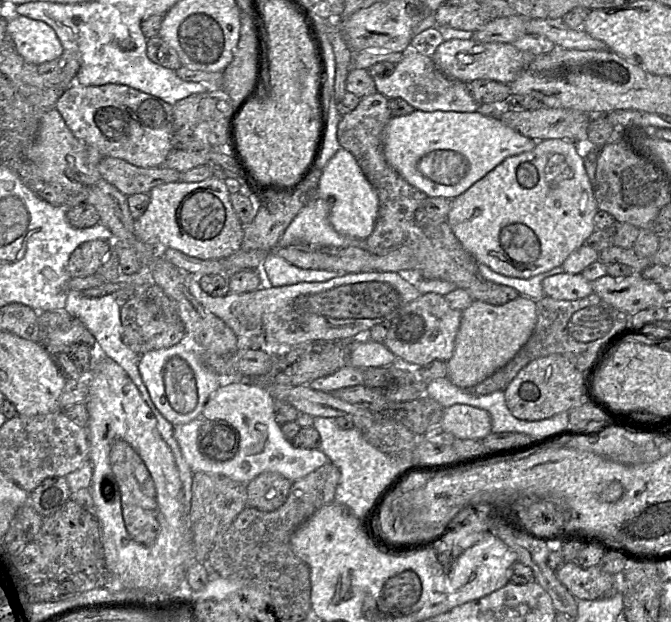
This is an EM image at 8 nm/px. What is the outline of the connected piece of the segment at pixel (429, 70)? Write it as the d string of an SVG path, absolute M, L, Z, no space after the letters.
M411 46L402 53L402 60L395 65L390 76L373 77L377 92L388 99L402 98L415 110L424 112L475 112L478 109L479 104L471 96L466 83L446 76L438 69L431 57L418 53Z

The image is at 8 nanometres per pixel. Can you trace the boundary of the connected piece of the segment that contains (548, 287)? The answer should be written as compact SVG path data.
M560 273L547 277L542 282L542 287L546 296L556 300L574 301L593 293L591 282L581 273Z

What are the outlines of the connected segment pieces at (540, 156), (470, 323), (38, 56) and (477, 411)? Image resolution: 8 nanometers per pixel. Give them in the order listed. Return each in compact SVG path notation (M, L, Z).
M548 139L537 141L535 148L531 151L506 158L463 194L451 200L447 222L459 242L476 259L478 264L486 265L494 272L507 277L529 279L561 266L572 252L584 245L586 239L595 230L594 216L597 211L598 207L595 201L593 187L584 166L582 145L570 140Z
M520 295L518 298L498 306L473 300L471 305L461 312L461 321L454 342L453 355L447 361L447 378L463 389L470 389L481 383L504 367L517 354L531 337L536 323L536 302L528 297Z
M18 15L8 21L7 30L18 53L29 63L41 65L63 53L55 30L43 21Z
M466 404L444 408L440 426L462 440L482 440L492 433L490 414L486 410Z

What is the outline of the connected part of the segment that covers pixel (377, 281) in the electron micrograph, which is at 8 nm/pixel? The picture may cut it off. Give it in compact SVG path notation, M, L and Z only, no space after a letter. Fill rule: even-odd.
M179 269L182 283L189 293L209 312L221 319L237 336L240 348L262 350L280 358L297 345L317 340L357 340L367 338L367 332L374 325L391 321L406 305L421 294L403 274L398 272L369 271L350 273L325 282L301 282L292 285L262 288L246 293L229 292L224 297L211 296L199 284L199 277Z

